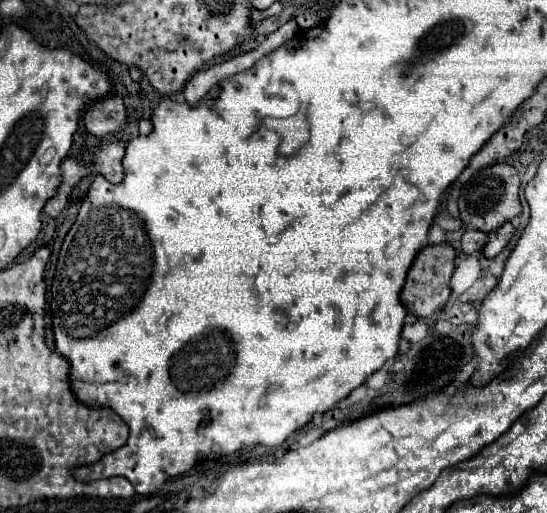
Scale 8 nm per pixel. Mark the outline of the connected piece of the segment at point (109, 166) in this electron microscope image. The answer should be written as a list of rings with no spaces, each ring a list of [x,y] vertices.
[[[110,142],[110,144],[102,146],[102,150],[94,154],[96,174],[103,175],[113,184],[119,184],[124,178],[122,156],[124,156],[124,144],[122,142]]]

